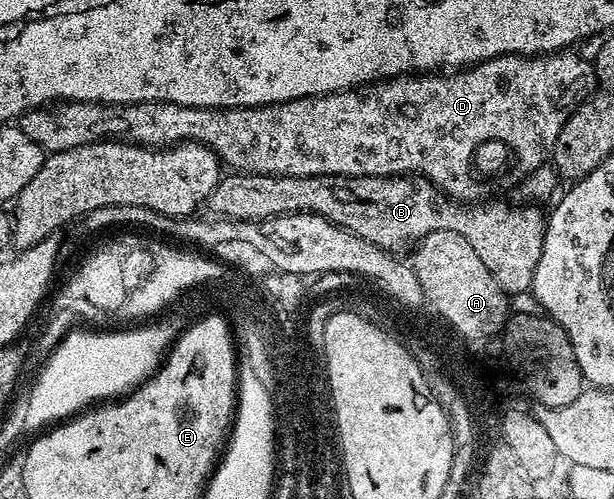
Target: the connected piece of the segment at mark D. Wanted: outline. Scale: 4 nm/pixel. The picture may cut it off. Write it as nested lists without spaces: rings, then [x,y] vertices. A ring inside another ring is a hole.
[[[566,48],[560,52],[551,54],[499,54],[495,58],[488,58],[486,62],[479,62],[476,66],[462,68],[456,72],[418,72],[371,82],[363,86],[358,86],[352,90],[338,90],[336,94],[326,94],[315,98],[296,98],[290,102],[276,102],[270,106],[235,106],[232,108],[210,108],[207,106],[184,106],[183,104],[171,104],[170,102],[127,102],[124,104],[102,104],[99,102],[62,102],[60,104],[50,105],[48,108],[34,108],[26,110],[19,119],[19,125],[35,144],[39,144],[42,150],[49,154],[58,154],[67,148],[79,148],[83,144],[92,142],[103,142],[106,140],[124,140],[133,142],[136,146],[151,146],[154,148],[164,148],[166,146],[176,146],[178,142],[201,142],[208,146],[222,163],[230,171],[240,172],[242,174],[273,174],[277,178],[306,178],[307,176],[347,176],[348,178],[362,178],[363,176],[379,176],[380,178],[396,178],[398,176],[420,176],[425,178],[432,186],[437,187],[442,194],[446,192],[471,192],[471,182],[461,182],[463,176],[467,180],[467,170],[469,170],[469,154],[473,152],[475,146],[489,144],[503,140],[507,148],[501,148],[501,160],[503,164],[511,164],[509,170],[505,172],[507,166],[493,166],[495,174],[522,174],[527,177],[531,172],[542,169],[550,157],[555,140],[567,124],[567,120],[573,114],[573,111],[586,101],[598,89],[597,71],[594,63],[585,58],[580,58],[577,54],[572,54],[572,49]]]

